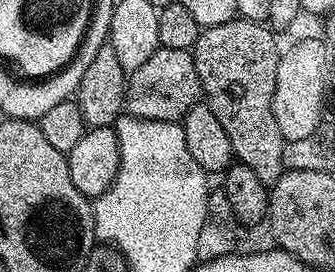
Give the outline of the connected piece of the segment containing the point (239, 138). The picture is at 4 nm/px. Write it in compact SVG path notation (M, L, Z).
M237 17L222 25L203 28L191 50L194 57L194 69L198 69L198 81L203 98L214 113L214 117L218 117L218 125L226 129L226 137L230 137L233 156L252 169L267 187L276 184L284 170L282 149L285 141L281 130L278 129L273 111L274 84L277 80L278 61L281 54L280 45L277 45L273 34L275 32L265 24Z

